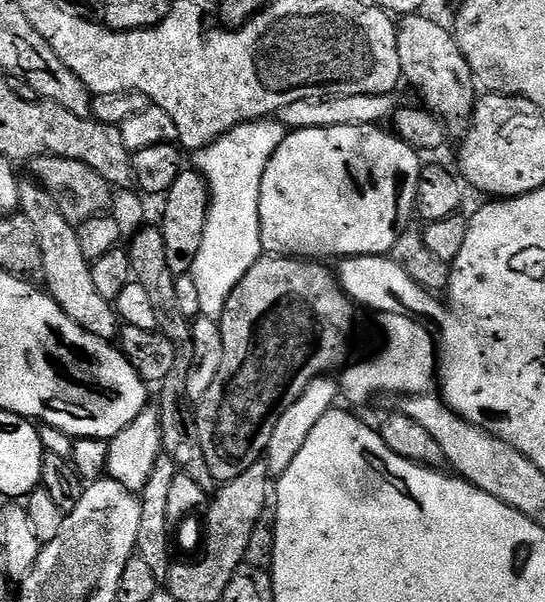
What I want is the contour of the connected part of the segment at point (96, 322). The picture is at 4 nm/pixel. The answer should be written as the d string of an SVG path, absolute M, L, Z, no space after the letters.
M22 181L19 194L20 213L32 221L36 236L40 240L40 252L43 253L41 274L43 279L45 278L46 291L67 312L67 316L75 320L85 331L91 332L96 338L114 339L119 332L116 309L96 291L90 272L91 264L88 258L83 256L76 227L65 219L63 212L59 212L59 204L51 200L51 192L37 185L36 181Z

